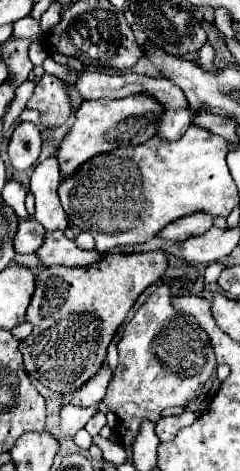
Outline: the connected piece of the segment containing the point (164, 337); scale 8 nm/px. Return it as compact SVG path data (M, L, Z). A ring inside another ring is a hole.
M168 284L158 286L146 298L146 302L138 308L134 318L126 324L124 336L118 342L118 356L120 356L120 362L118 362L118 368L114 372L112 382L108 384L108 394L104 398L104 404L114 408L114 414L118 418L116 436L120 438L120 442L124 446L134 444L144 420L158 422L160 412L164 408L188 406L192 400L196 400L200 396L202 386L208 382L208 378L212 376L212 372L216 368L216 358L214 358L208 334L198 326L198 322L194 318L178 314L170 306L170 288L168 288Z

